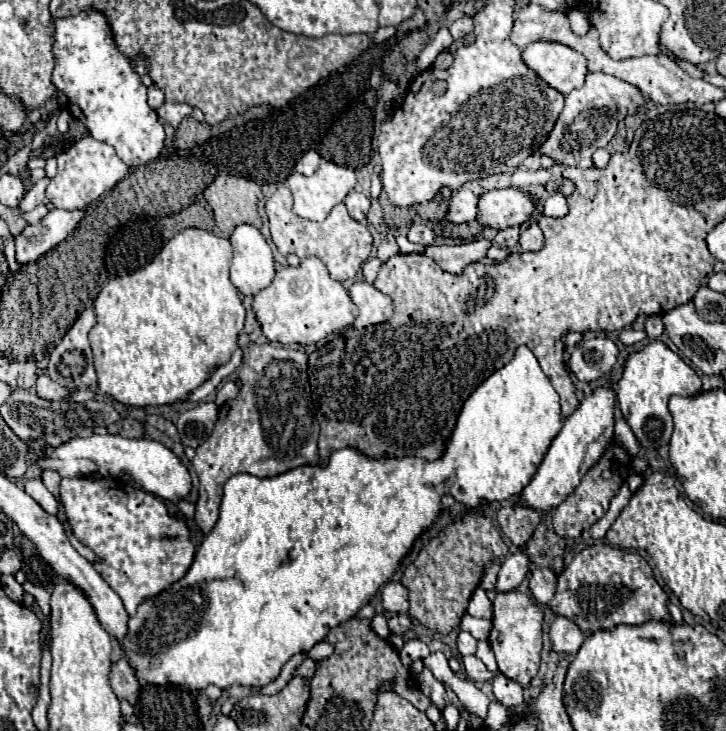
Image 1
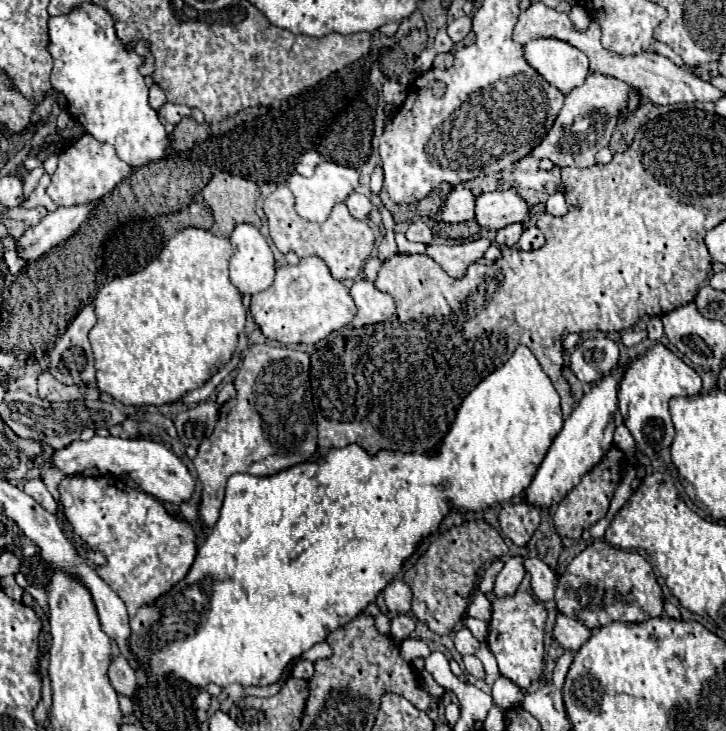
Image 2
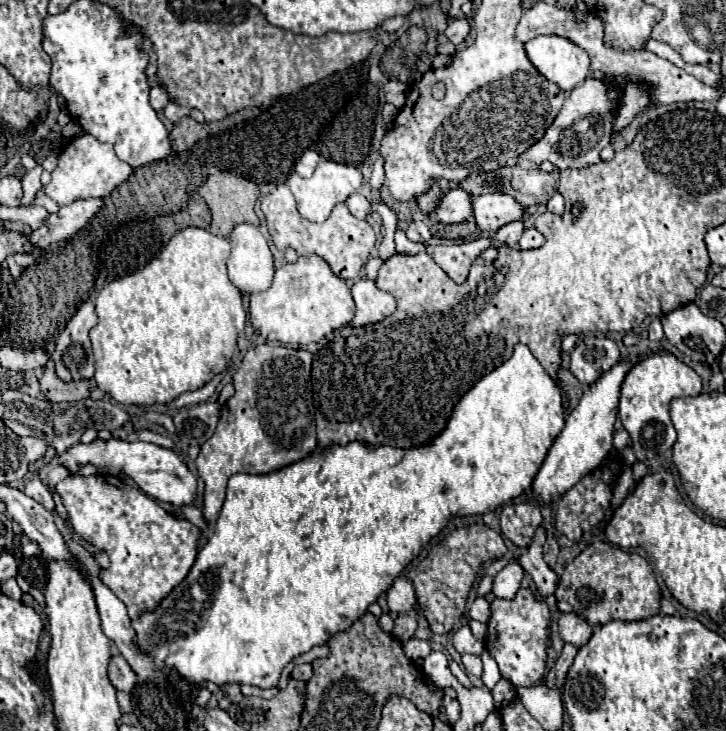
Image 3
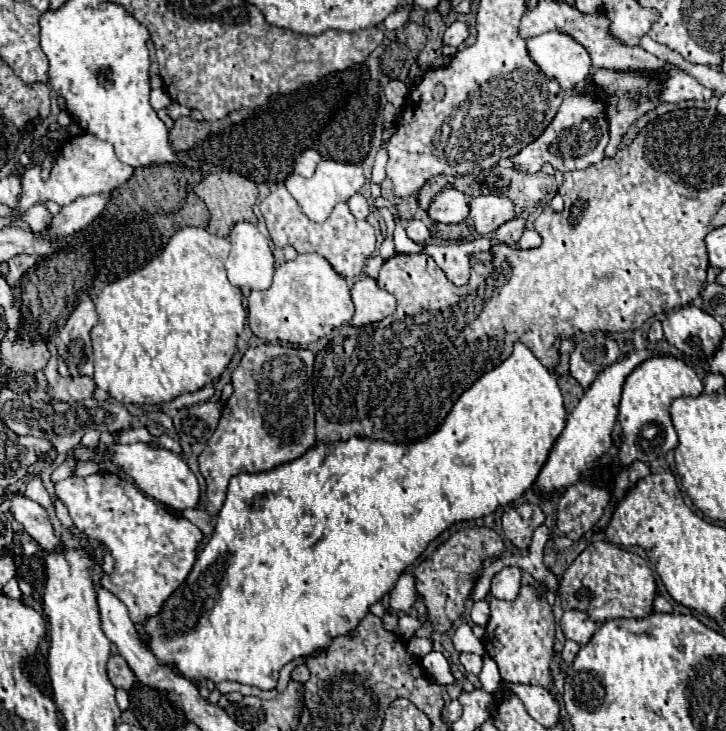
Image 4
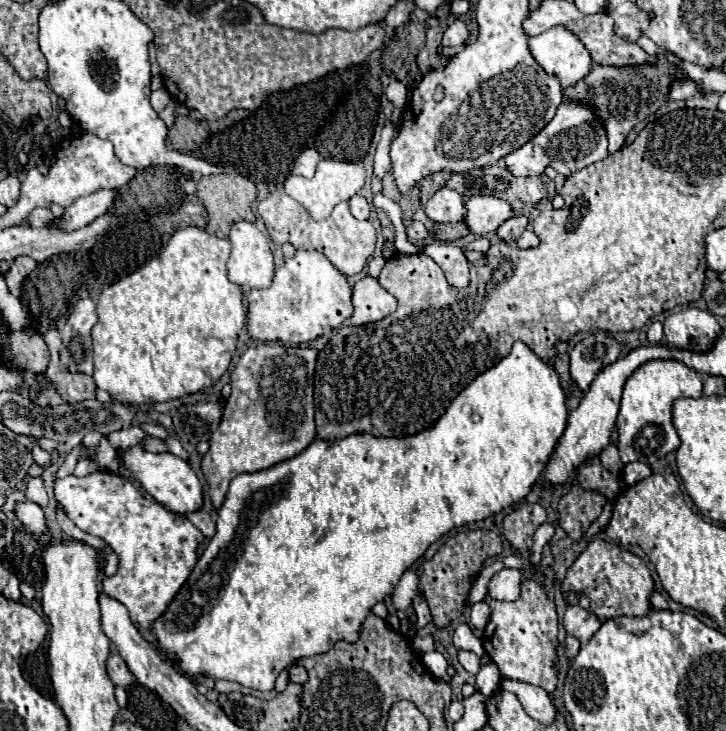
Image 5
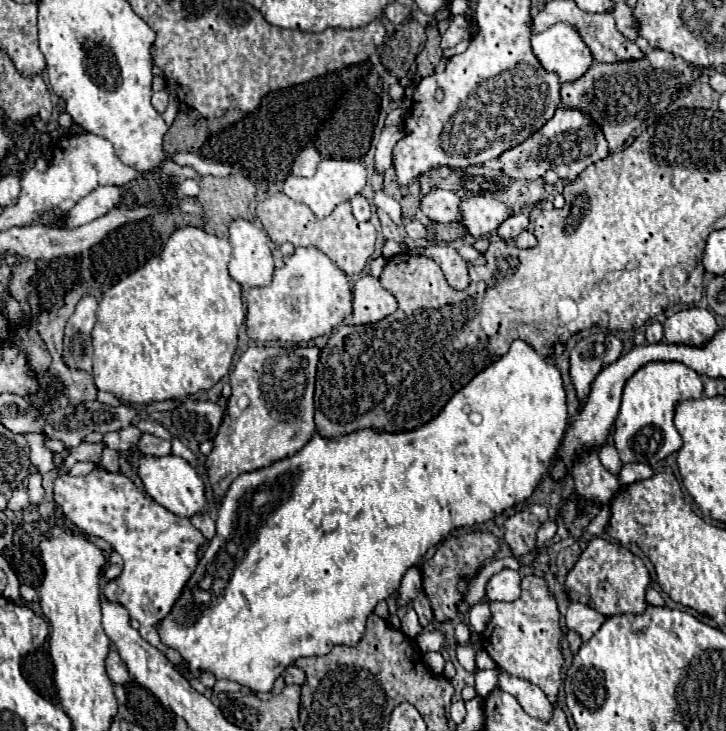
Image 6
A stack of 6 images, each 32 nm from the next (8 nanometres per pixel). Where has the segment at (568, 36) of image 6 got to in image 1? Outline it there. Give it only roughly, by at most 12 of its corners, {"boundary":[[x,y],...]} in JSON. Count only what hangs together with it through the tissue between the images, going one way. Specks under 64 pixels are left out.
{"boundary":[[534,42],[522,60],[564,96],[580,88],[586,58]]}

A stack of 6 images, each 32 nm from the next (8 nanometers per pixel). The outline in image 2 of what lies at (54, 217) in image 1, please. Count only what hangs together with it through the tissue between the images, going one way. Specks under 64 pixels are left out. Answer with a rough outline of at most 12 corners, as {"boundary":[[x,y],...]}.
{"boundary":[[84,206],[48,212],[16,240],[28,262],[72,236],[92,210]]}

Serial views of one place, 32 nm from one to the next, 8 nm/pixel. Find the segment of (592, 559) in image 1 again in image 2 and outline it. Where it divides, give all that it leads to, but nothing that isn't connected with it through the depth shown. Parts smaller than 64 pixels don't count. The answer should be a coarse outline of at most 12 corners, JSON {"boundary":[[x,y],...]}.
{"boundary":[[590,544],[558,578],[558,612],[590,630],[664,616],[638,552]]}

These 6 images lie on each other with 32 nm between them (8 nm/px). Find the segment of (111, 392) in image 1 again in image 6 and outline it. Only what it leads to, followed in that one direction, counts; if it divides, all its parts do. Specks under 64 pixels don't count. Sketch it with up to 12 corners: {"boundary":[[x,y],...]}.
{"boundary":[[180,228],[102,294],[92,376],[122,404],[228,374],[232,248]]}

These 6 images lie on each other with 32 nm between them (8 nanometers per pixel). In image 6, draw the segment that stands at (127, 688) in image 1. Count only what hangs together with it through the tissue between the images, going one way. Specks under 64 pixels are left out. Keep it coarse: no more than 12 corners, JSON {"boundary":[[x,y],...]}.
{"boundary":[[118,652],[106,658],[106,672],[114,684],[128,684],[130,672]]}

